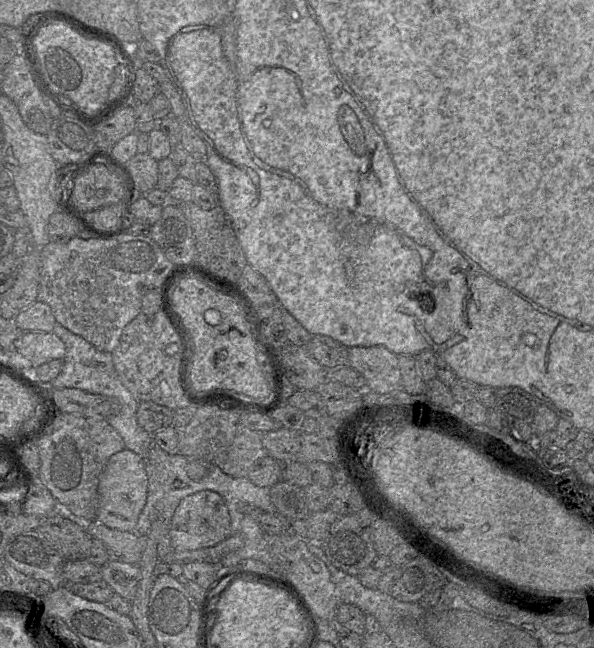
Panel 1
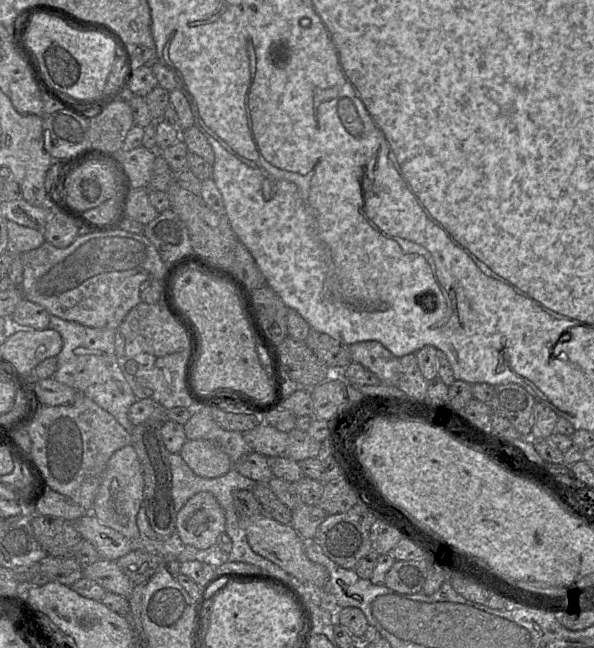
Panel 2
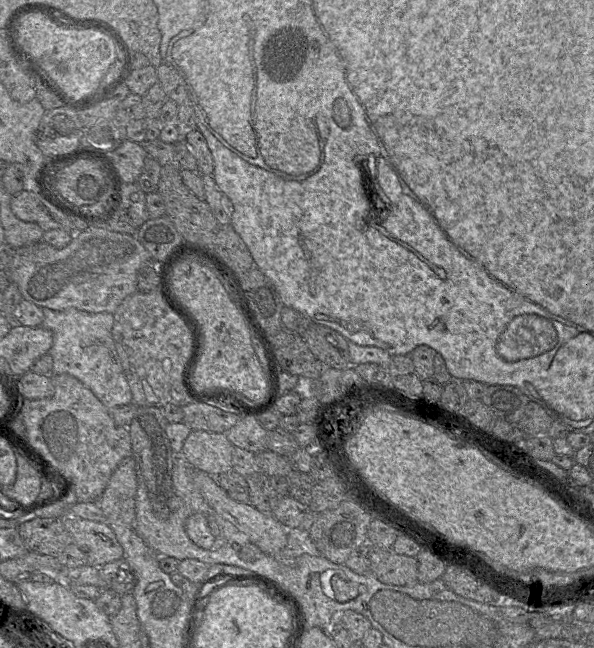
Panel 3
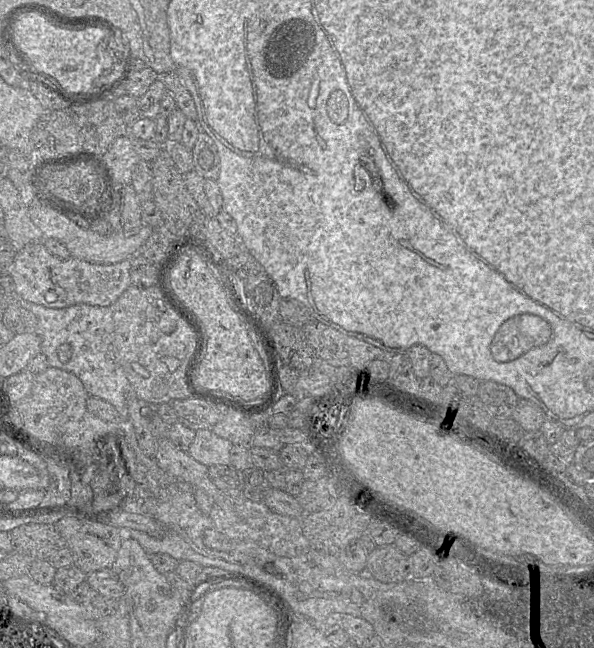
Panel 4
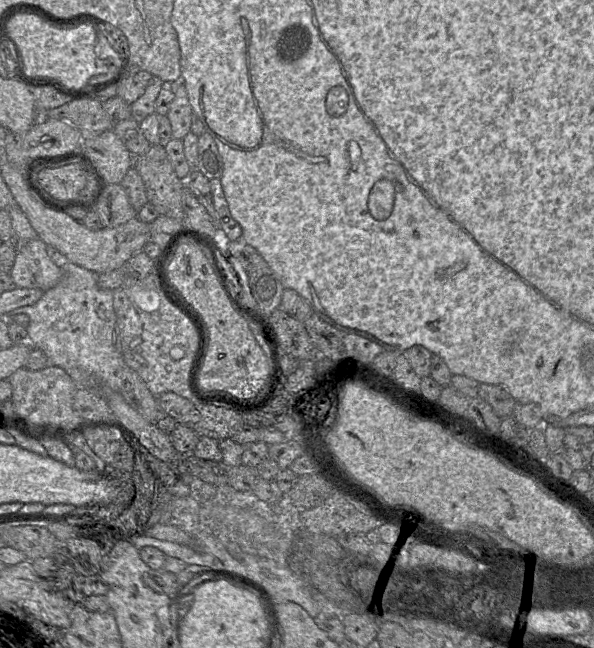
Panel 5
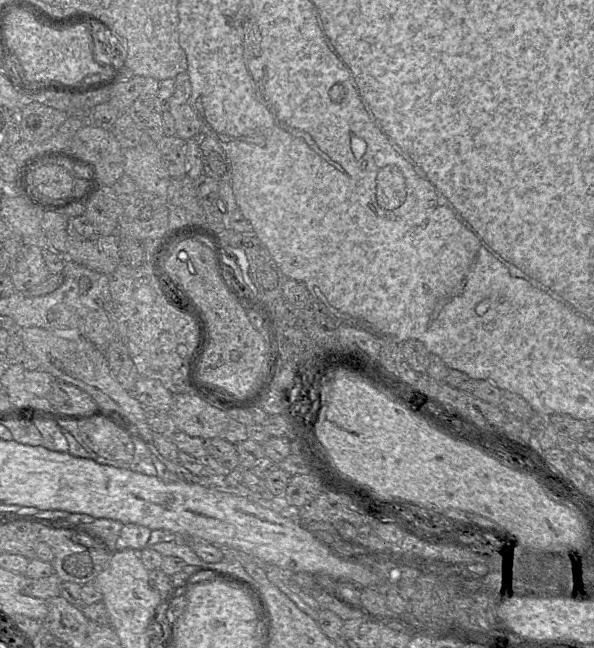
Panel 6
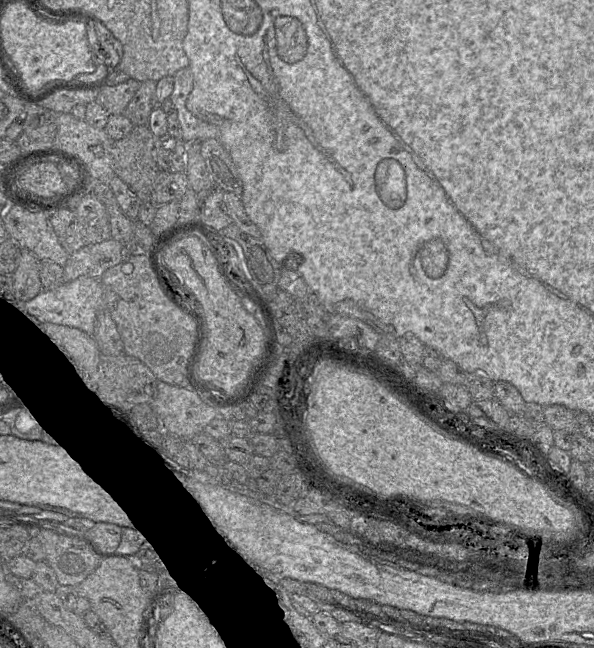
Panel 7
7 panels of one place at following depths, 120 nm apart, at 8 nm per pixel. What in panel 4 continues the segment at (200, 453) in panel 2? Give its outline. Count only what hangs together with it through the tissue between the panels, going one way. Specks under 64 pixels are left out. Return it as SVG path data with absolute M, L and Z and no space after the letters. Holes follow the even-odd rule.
M201 429L195 432L188 454L196 461L206 466L230 465L230 450L233 444L219 436L211 429Z

